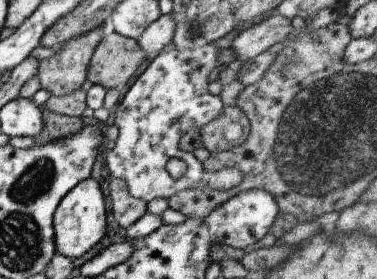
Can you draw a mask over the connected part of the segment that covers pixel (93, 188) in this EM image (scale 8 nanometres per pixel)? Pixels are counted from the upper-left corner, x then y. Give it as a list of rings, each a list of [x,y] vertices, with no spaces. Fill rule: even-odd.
[[[89,178],[76,184],[55,207],[52,214],[52,231],[55,250],[67,258],[79,258],[95,246],[105,232],[105,200],[99,185]]]

